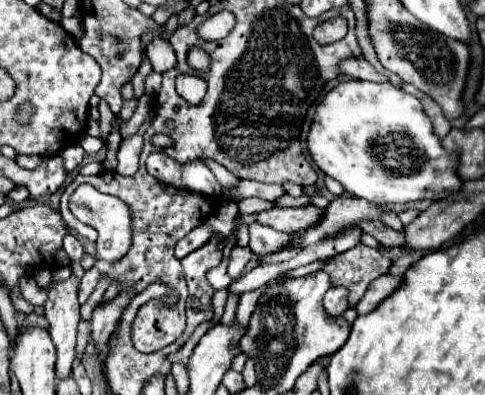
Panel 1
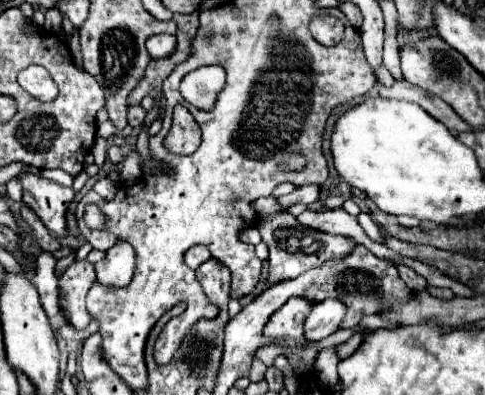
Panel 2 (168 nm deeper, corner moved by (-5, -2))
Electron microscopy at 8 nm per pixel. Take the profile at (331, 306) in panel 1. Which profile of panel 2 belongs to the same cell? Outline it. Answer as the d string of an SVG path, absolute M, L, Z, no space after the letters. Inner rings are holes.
M326 299L322 303L316 303L304 321L306 339L320 341L332 335L338 329L344 315L346 315L346 307L338 299Z

